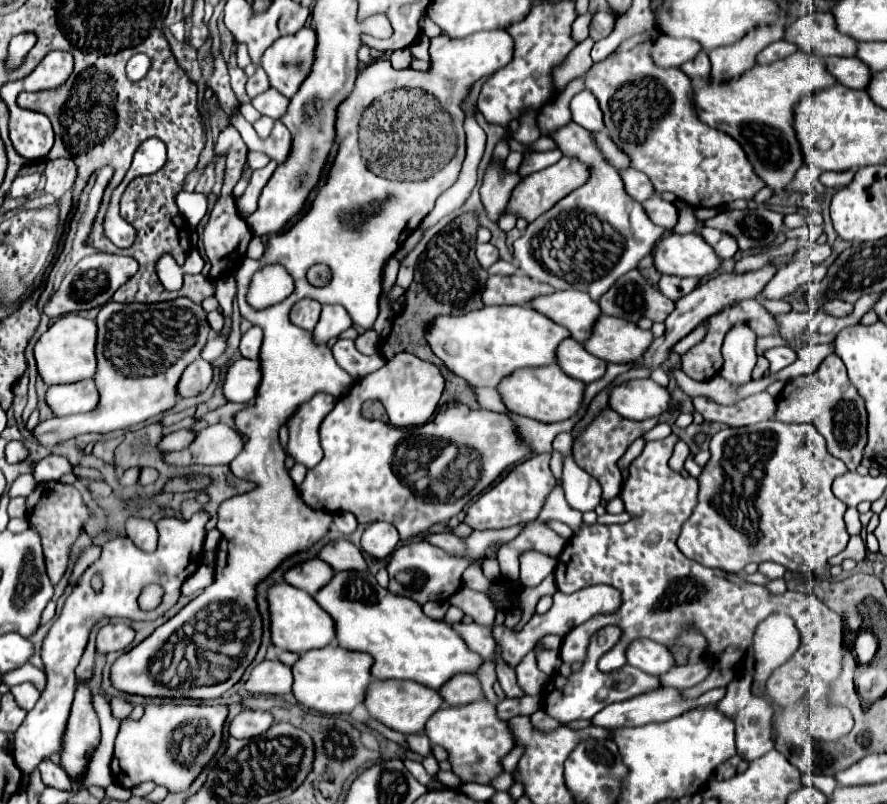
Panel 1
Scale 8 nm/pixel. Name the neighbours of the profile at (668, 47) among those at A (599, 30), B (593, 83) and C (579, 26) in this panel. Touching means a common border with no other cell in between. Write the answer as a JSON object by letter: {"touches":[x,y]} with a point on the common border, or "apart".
{"A":"apart","B":{"touches":[656,63]},"C":"apart"}

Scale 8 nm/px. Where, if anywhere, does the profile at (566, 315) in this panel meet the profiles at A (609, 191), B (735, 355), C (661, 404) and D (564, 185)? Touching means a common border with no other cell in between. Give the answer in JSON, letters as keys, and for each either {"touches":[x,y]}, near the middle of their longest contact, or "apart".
{"A":{"touches":[581,291]},"B":"apart","C":"apart","D":"apart"}

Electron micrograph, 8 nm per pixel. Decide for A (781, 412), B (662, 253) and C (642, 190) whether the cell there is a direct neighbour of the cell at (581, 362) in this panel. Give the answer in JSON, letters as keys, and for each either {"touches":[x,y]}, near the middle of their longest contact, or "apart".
{"A":"apart","B":"apart","C":"apart"}

